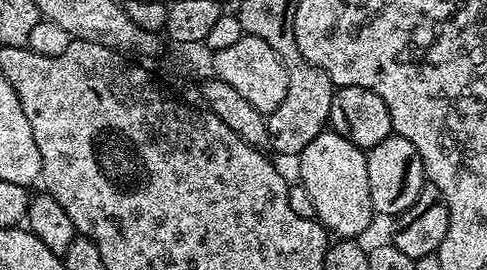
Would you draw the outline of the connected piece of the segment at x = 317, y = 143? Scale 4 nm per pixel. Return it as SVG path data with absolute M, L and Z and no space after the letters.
M324 130L299 153L297 163L297 180L305 186L305 190L309 190L309 198L313 198L315 219L336 237L362 237L362 232L370 226L373 217L367 152L334 130Z

